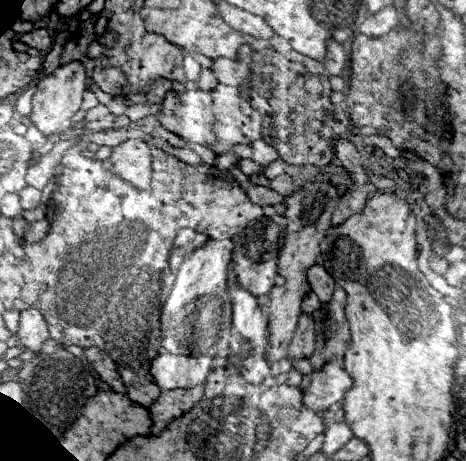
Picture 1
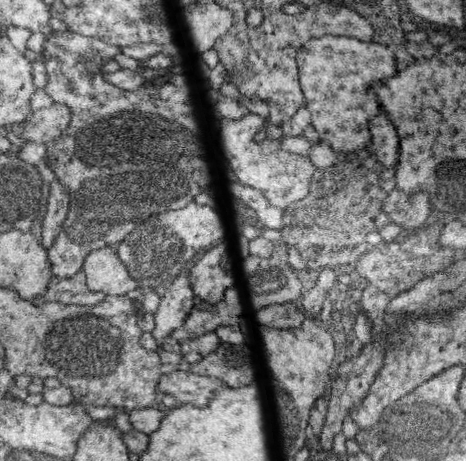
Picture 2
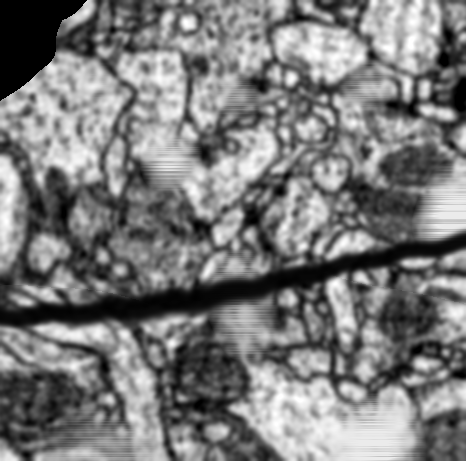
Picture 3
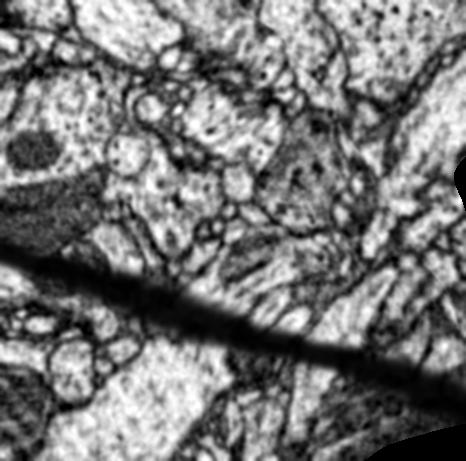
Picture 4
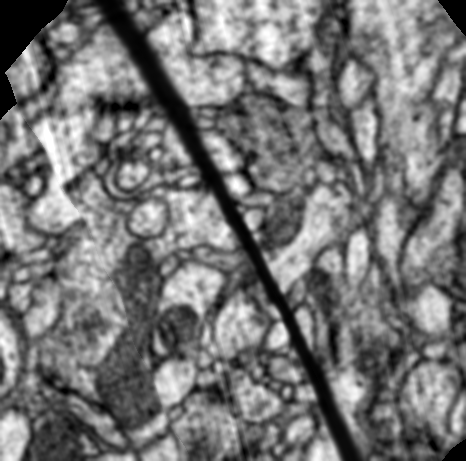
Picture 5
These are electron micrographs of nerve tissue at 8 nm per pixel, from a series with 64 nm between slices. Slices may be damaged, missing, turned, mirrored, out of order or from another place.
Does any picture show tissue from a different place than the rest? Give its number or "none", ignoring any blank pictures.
none

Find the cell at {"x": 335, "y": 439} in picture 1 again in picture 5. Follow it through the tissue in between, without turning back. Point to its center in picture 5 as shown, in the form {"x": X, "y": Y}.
{"x": 299, "y": 429}

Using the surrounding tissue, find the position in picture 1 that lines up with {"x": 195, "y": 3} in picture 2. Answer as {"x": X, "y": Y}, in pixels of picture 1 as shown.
{"x": 41, "y": 88}

